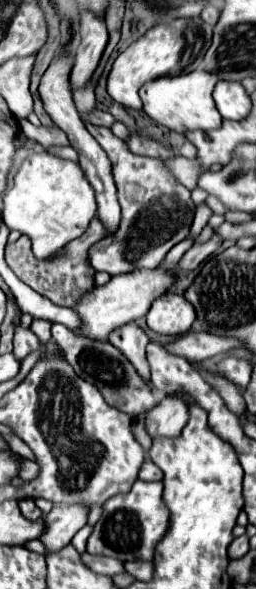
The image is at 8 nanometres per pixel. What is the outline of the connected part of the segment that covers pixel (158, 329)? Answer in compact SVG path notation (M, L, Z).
M165 293L163 297L159 297L147 313L149 329L161 335L183 335L191 329L193 321L193 305L183 295L175 293Z

